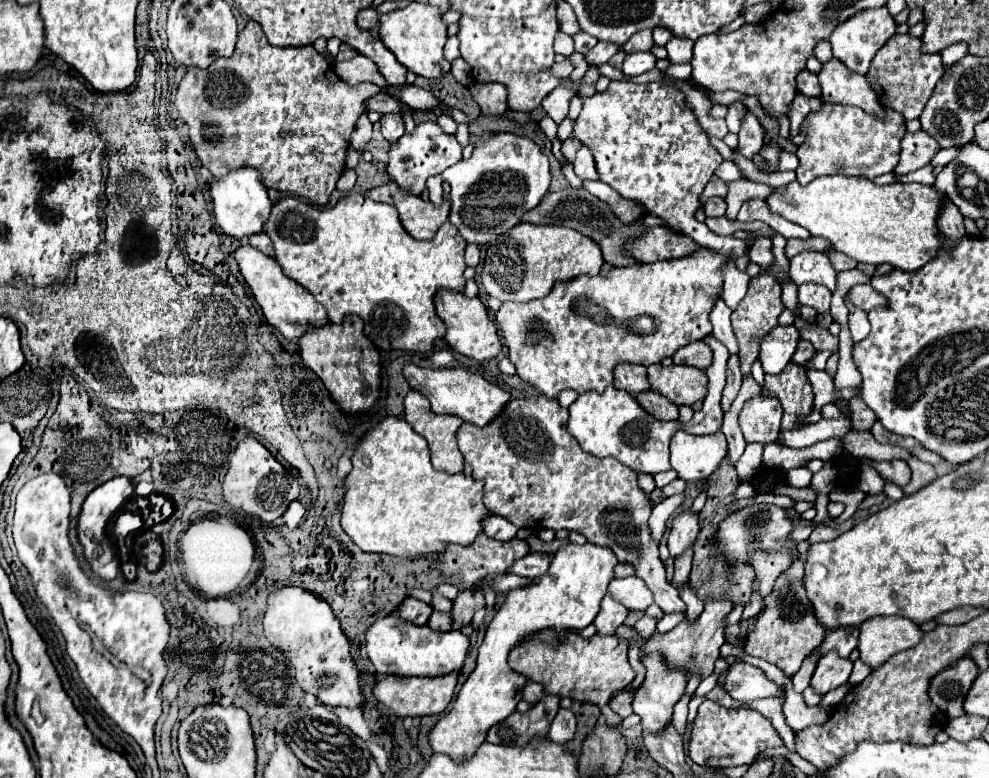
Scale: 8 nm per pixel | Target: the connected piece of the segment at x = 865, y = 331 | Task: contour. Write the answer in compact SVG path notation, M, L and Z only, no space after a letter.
M845 295L845 305L849 309L849 331L853 335L853 341L859 343L869 335L869 321L867 321L867 313L863 309L855 309L855 305L851 305L851 301Z

